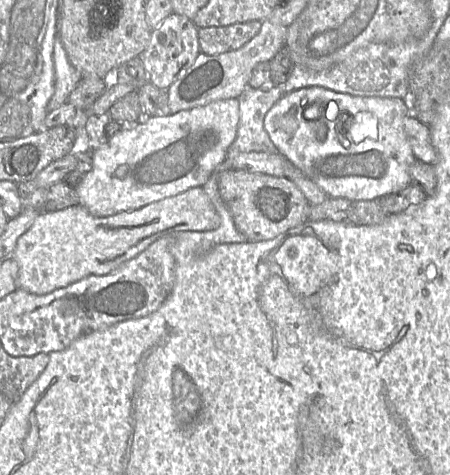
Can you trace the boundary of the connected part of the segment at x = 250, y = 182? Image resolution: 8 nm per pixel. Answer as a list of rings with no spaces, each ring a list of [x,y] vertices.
[[[232,168],[219,173],[218,187],[236,229],[250,242],[274,239],[308,220],[310,203],[293,180],[288,177]]]

